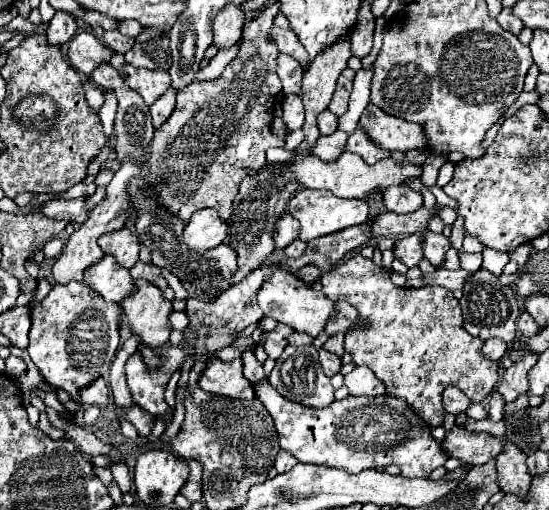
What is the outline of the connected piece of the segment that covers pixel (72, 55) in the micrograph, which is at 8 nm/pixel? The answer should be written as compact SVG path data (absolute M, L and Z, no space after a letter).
M79 33L71 39L69 43L69 51L67 51L67 59L69 63L81 71L83 75L91 75L93 67L97 67L97 63L101 63L101 59L109 61L109 57L113 55L113 51L109 47L105 47L95 35L91 33Z

